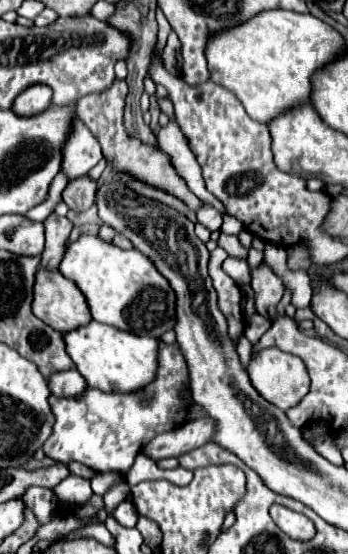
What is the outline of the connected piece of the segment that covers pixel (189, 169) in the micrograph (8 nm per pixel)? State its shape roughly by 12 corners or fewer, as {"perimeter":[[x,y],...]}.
{"perimeter":[[170,121],[158,145],[198,199],[222,211],[200,177],[200,167],[184,133]]}

